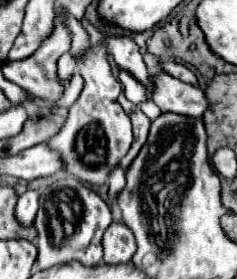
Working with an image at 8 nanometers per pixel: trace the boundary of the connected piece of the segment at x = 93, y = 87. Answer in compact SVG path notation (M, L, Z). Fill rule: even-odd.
M82 22L82 26L92 40L92 48L78 62L78 70L86 86L76 104L70 108L64 126L48 144L62 154L62 160L66 162L66 170L70 174L90 184L106 184L110 170L120 164L122 156L126 156L132 144L132 126L130 118L118 104L118 94L122 92L122 88L112 76L112 68L106 60L106 44L102 44L102 34L88 22Z

